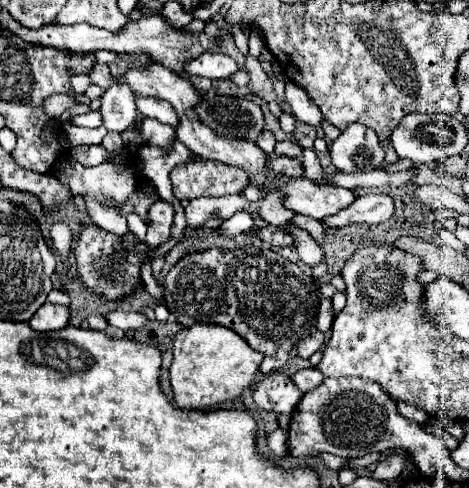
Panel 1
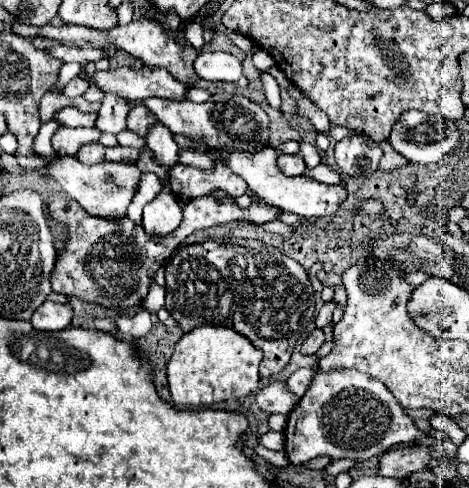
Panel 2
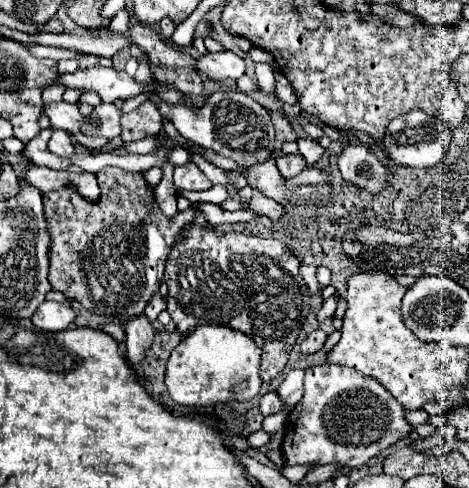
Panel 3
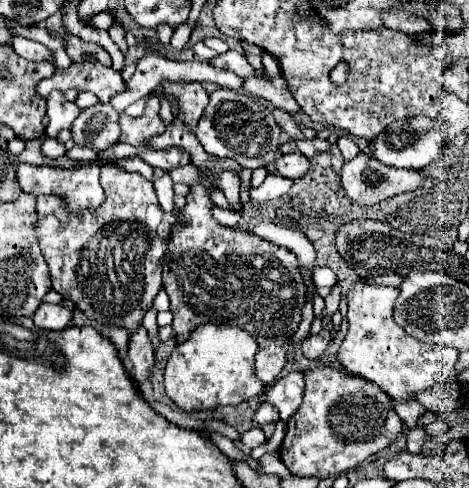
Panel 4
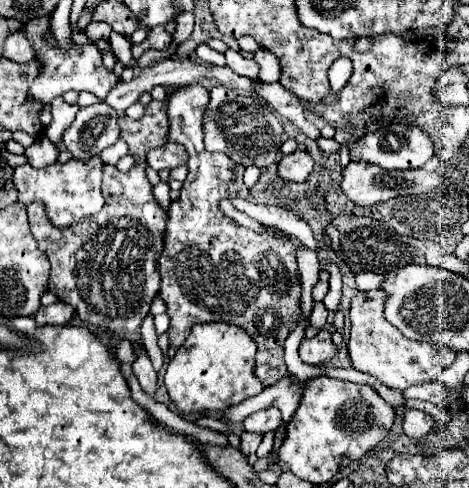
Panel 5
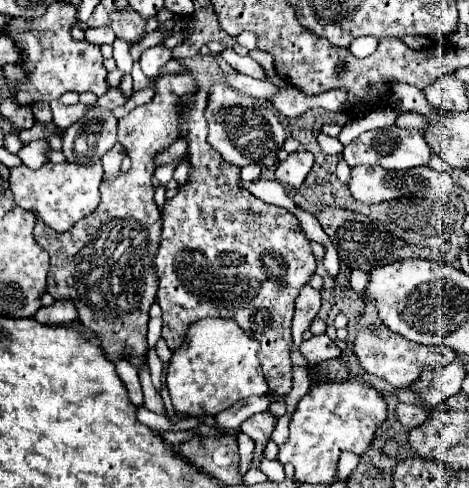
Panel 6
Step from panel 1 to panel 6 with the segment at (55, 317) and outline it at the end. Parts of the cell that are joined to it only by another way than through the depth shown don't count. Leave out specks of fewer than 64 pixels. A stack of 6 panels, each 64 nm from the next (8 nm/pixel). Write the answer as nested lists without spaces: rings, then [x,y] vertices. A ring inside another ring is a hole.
[[[56,300],[52,306],[40,308],[34,314],[34,320],[48,326],[70,326],[78,320],[78,310],[72,300]]]

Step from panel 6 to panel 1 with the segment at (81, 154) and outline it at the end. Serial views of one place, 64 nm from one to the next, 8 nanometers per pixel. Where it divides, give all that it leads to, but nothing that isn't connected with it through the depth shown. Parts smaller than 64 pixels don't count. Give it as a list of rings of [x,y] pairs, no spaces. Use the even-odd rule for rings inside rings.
[[[112,86],[102,96],[102,108],[100,108],[104,128],[112,132],[124,132],[132,126],[132,120],[136,116],[136,102],[128,86]]]

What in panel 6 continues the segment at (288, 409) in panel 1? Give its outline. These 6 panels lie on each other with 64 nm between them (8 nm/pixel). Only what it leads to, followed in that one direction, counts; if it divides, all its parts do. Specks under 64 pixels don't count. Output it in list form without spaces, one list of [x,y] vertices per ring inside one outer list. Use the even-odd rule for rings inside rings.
[[[260,412],[260,414],[254,414],[250,416],[246,422],[242,422],[240,430],[244,434],[248,434],[254,442],[256,442],[256,450],[254,450],[254,460],[252,464],[260,470],[260,462],[264,460],[264,450],[266,450],[266,444],[270,440],[270,434],[274,430],[274,424],[276,424],[276,418],[268,412]]]

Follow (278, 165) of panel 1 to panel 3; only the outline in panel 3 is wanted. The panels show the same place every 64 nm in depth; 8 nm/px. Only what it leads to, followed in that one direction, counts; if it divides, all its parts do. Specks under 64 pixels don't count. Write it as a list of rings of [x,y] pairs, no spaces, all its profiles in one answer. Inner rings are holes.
[[[280,154],[280,156],[276,156],[276,166],[278,166],[282,178],[292,178],[292,176],[300,174],[308,164],[306,164],[304,156],[300,156],[300,154]]]

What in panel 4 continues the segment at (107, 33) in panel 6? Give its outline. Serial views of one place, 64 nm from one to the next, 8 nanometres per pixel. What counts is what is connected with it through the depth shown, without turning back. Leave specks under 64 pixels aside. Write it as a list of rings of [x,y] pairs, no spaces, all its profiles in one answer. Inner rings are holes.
[[[100,12],[100,14],[96,14],[94,18],[92,18],[92,22],[90,22],[90,26],[92,28],[96,28],[96,30],[108,30],[110,26],[112,26],[112,22],[114,22],[114,16],[112,16],[112,12]]]

